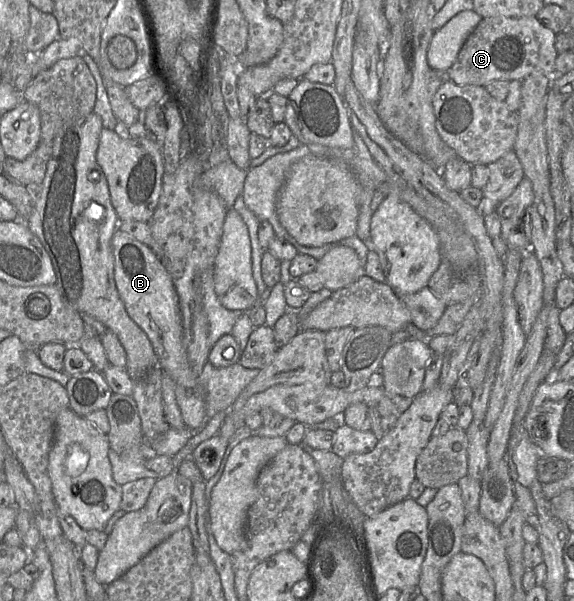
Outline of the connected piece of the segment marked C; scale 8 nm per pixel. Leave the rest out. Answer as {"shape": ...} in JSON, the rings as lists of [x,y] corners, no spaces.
{"shape":[[[536,16],[483,18],[449,69],[449,79],[458,85],[484,87],[493,80],[522,81],[532,73],[552,78],[558,56],[555,40],[556,33],[543,26]]]}

